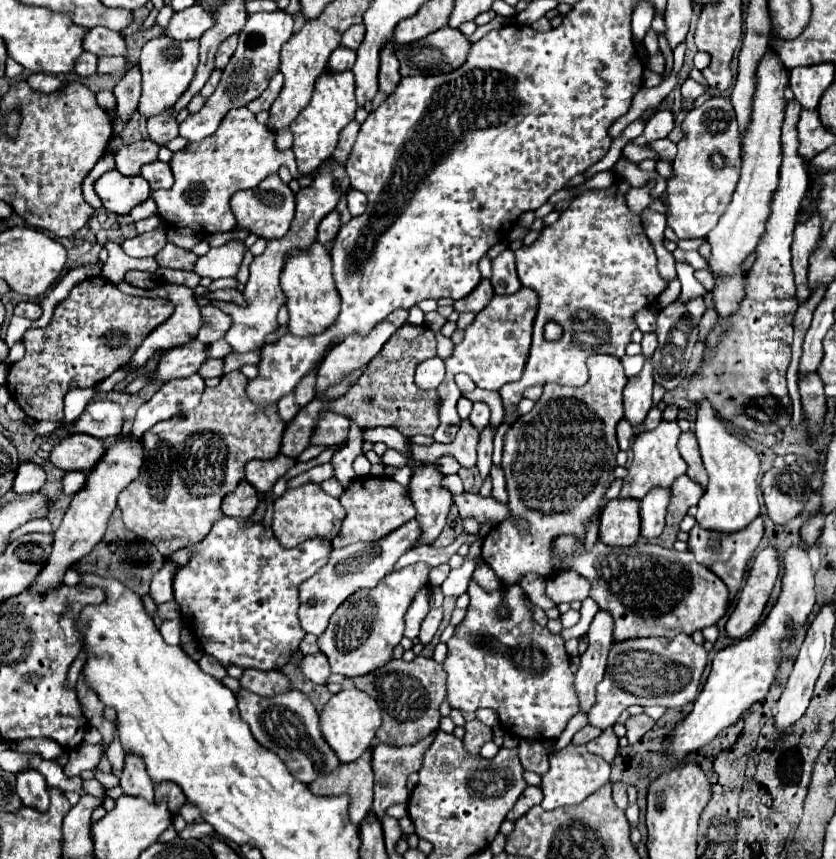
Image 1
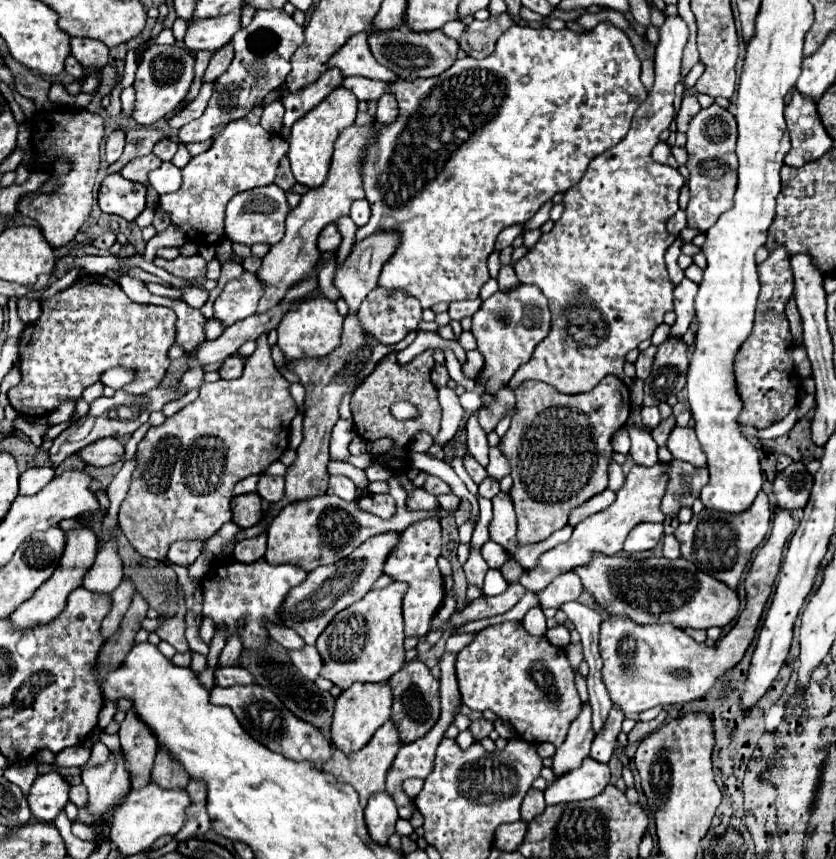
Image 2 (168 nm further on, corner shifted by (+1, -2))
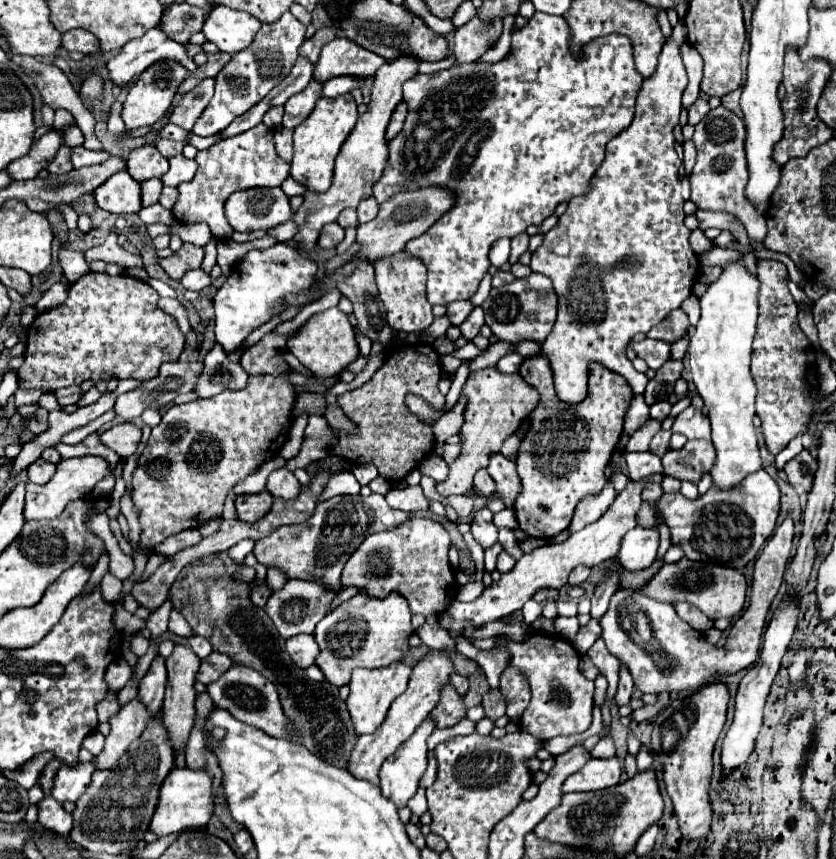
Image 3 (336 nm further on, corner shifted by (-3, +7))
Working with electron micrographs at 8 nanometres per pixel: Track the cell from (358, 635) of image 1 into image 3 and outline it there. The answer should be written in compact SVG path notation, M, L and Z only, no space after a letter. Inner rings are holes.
M359 593L349 601L343 601L323 621L317 623L313 635L321 653L315 663L325 673L325 681L341 687L349 683L351 671L355 667L381 669L389 667L395 661L401 661L409 653L407 639L411 633L411 611L403 595L389 593L387 597L377 599Z

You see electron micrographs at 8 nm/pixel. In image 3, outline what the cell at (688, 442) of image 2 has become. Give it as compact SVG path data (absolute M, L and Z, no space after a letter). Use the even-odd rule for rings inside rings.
M687 407L685 411L681 411L675 417L675 423L671 429L673 433L685 435L687 439L707 439L707 441L711 439L711 427L707 423L707 415L693 407Z

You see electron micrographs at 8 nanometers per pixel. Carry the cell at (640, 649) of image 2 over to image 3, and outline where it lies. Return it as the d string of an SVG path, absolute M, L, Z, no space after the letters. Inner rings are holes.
M791 515L775 529L773 537L767 539L765 547L761 549L755 571L753 571L753 587L751 587L751 603L745 613L737 619L731 627L731 635L727 637L725 647L713 647L705 641L705 637L691 629L669 603L659 603L655 599L647 599L645 595L635 595L639 591L619 589L611 597L611 607L607 615L601 619L603 635L609 653L617 657L631 673L635 687L641 693L681 693L681 691L699 691L707 683L715 683L723 675L733 675L749 665L753 665L759 657L761 647L761 633L765 627L767 611L771 601L775 599L787 559L791 555L791 541L793 541L793 519Z

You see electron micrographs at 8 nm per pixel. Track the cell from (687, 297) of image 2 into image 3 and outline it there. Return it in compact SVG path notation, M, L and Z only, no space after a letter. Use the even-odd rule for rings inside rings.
M645 339L641 343L631 343L637 357L641 357L651 369L659 369L671 355L671 343L663 339Z

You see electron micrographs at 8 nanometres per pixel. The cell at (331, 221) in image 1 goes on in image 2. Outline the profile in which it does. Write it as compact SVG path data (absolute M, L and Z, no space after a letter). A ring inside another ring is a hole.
M335 224L325 226L319 236L319 250L321 252L335 252L339 248L339 244L341 244L341 234L339 234L337 226Z

